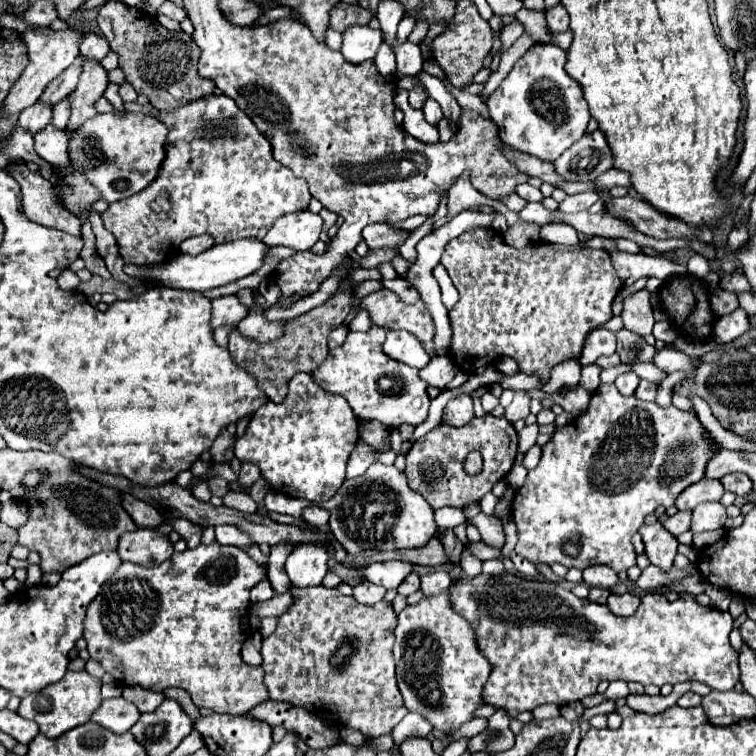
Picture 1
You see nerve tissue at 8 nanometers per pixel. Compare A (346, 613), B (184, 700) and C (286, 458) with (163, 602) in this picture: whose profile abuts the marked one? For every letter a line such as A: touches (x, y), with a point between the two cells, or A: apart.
A: touches (263, 682)
B: touches (188, 694)
C: apart

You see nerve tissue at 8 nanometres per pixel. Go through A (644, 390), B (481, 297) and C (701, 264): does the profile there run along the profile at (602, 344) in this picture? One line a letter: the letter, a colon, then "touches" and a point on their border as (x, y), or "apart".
A: apart
B: touches (585, 340)
C: apart

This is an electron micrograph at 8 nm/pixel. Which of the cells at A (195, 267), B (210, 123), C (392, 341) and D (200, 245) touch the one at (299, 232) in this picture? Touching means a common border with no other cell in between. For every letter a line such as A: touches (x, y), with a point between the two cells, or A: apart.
A: touches (266, 243)
B: touches (280, 217)
C: apart
D: apart

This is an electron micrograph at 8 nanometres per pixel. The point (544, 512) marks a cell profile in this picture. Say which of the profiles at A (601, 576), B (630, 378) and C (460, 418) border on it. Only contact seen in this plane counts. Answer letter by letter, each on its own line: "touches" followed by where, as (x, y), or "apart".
A: touches (602, 564)
B: touches (620, 391)
C: apart

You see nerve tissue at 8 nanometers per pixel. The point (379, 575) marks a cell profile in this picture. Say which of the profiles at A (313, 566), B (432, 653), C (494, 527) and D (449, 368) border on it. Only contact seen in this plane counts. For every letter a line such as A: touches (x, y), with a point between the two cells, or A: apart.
A: apart
B: apart
C: apart
D: apart

